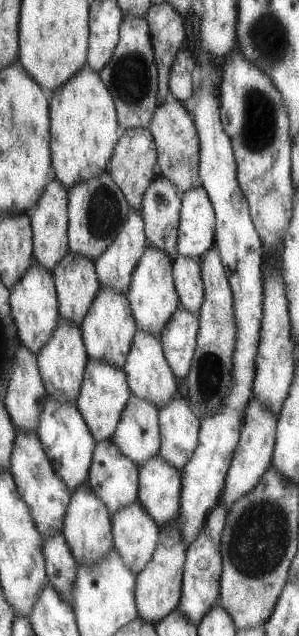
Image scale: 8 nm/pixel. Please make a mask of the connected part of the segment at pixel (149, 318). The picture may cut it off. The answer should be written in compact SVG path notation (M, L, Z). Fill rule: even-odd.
M145 244L143 255L139 257L137 265L133 267L126 298L137 329L143 329L153 337L159 337L162 329L167 325L169 317L180 306L172 277L172 261L169 261L167 253Z

